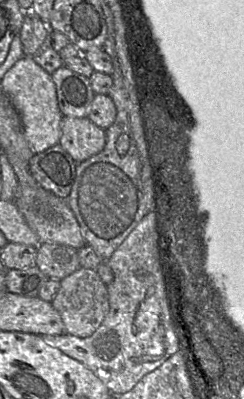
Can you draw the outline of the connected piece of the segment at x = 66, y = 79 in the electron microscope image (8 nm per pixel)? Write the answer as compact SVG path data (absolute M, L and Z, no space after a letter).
M63 65L50 75L55 84L58 106L63 116L87 117L95 95L89 77Z

